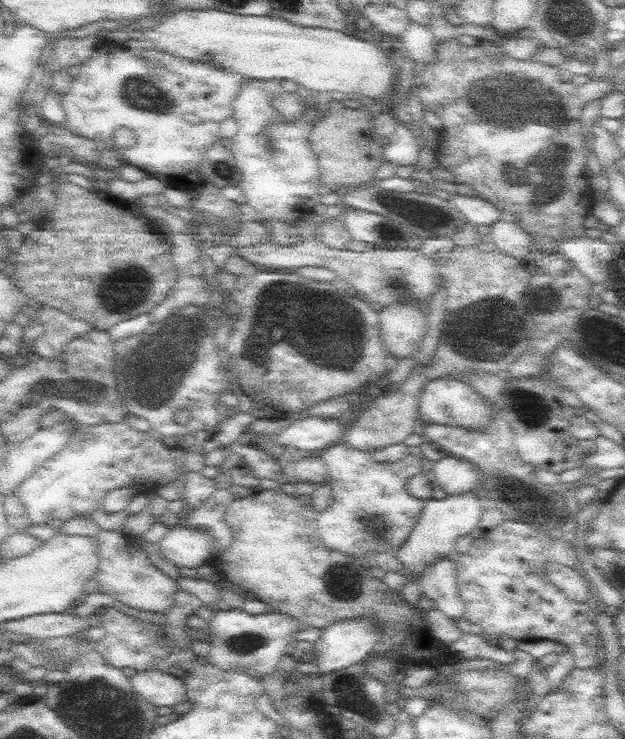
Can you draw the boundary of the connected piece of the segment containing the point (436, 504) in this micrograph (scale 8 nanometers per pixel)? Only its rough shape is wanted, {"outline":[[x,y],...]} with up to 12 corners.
{"outline":[[430,499],[396,552],[409,581],[456,551],[488,503]]}

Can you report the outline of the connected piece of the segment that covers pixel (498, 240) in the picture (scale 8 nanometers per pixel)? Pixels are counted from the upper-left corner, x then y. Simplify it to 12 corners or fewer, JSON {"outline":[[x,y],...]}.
{"outline":[[500,218],[489,238],[498,251],[524,258],[534,239],[518,221]]}

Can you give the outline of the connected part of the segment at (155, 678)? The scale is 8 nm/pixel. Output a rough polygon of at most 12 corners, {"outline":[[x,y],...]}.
{"outline":[[158,669],[131,677],[134,690],[156,708],[187,698],[184,680]]}

